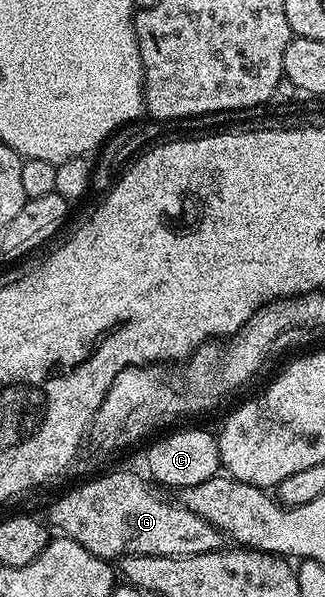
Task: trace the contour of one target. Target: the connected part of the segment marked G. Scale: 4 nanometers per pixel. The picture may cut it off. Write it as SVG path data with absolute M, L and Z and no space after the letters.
M106 473L97 477L67 488L61 494L63 497L50 505L49 524L54 524L61 536L80 543L84 551L97 557L121 559L191 557L223 548L224 534L219 529L212 527L208 519L200 519L200 515L185 509L177 500L165 501L158 497L159 490L145 476Z

